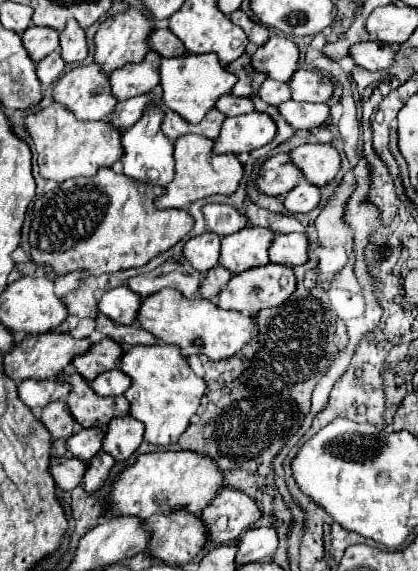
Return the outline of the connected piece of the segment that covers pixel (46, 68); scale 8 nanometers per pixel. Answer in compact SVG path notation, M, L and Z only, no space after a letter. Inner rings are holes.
M54 50L52 54L48 54L46 60L38 62L36 64L36 74L38 74L38 80L44 84L44 86L50 86L58 80L58 76L62 74L64 70L64 60L60 56L58 50Z

